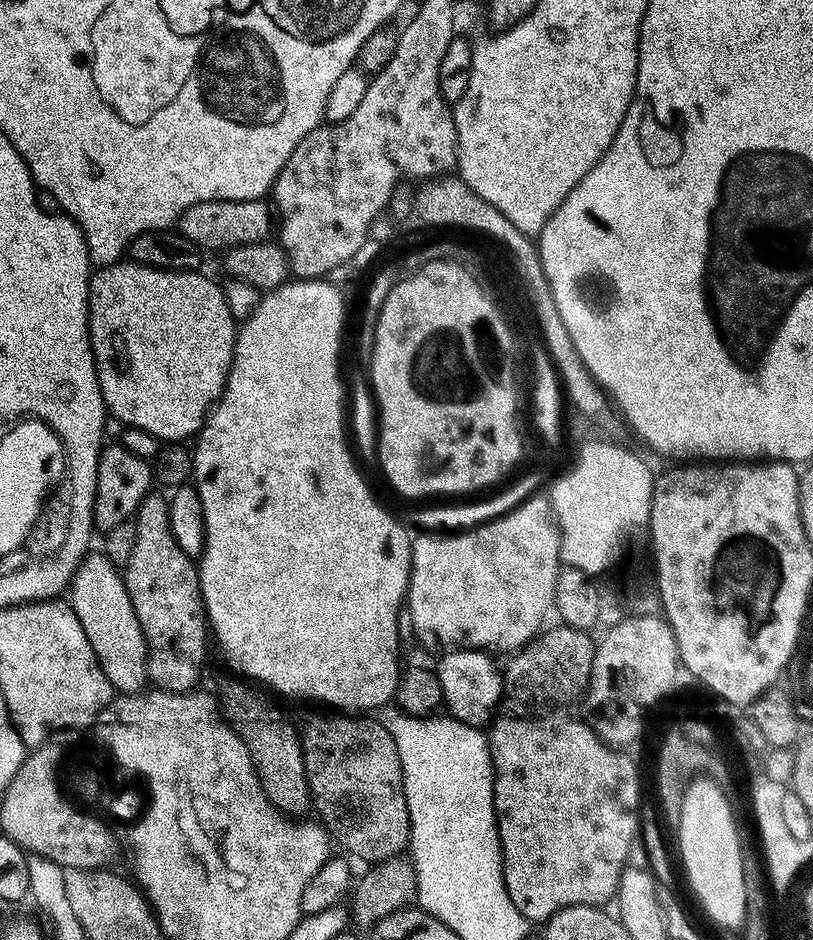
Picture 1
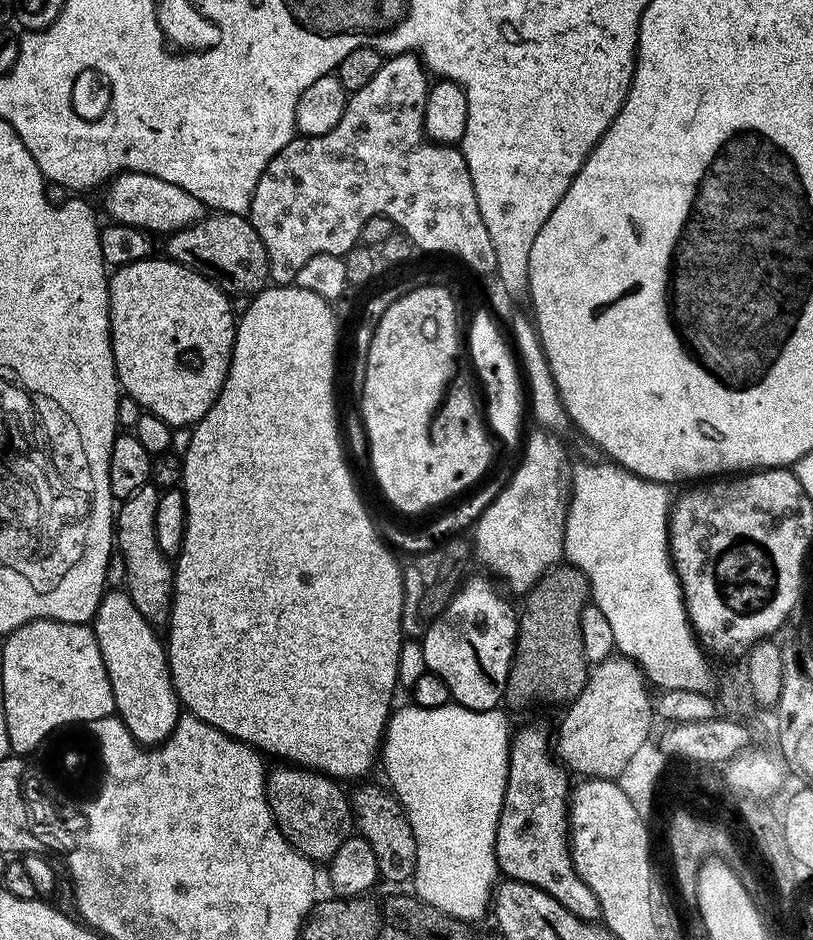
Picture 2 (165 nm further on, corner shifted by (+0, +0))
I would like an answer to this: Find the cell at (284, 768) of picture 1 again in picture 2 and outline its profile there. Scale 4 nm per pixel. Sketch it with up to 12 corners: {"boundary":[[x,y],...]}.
{"boundary":[[287,762],[269,767],[267,804],[283,837],[331,861],[354,828],[337,781]]}

